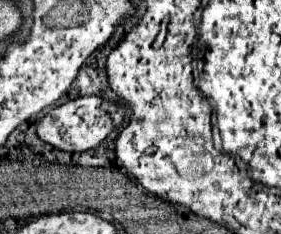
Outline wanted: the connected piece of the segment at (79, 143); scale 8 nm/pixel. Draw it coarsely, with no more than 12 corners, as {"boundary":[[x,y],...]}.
{"boundary":[[81,96],[39,124],[43,142],[85,152],[125,118],[125,106]]}

